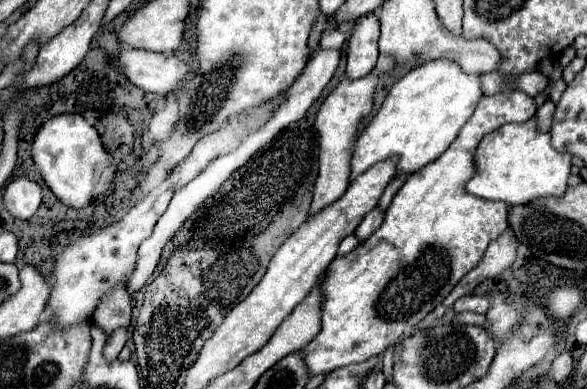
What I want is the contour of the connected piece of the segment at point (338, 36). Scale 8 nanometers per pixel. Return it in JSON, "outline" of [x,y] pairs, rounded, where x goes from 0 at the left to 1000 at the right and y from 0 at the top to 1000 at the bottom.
{"outline":[[[559,77],[559,82],[552,82],[552,93],[549,93],[549,103],[545,103],[545,118],[555,129],[555,123],[583,123],[586,113],[589,113],[589,98],[593,98],[593,87],[586,82],[586,77]]]}

